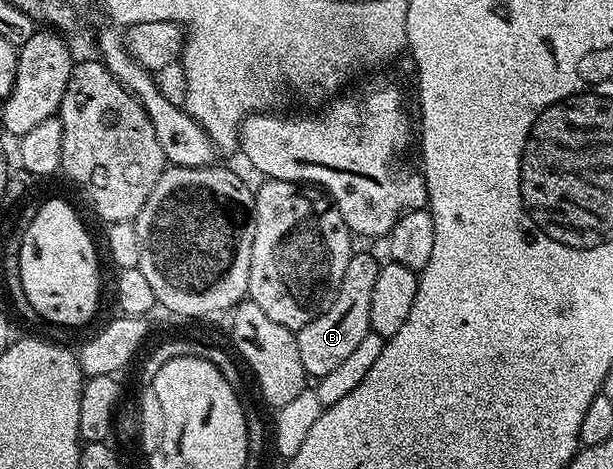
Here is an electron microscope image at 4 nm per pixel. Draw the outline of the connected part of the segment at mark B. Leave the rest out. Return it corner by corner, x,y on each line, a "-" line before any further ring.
356,252
349,259
349,267
345,267
345,276
341,278
341,287
335,296
335,302
313,323
305,323
295,333
297,352
301,355
301,367
308,378
318,379
329,375
342,361
354,351
361,339
371,332
369,323
369,302
373,296
373,283
377,280
380,262
374,261
367,253

